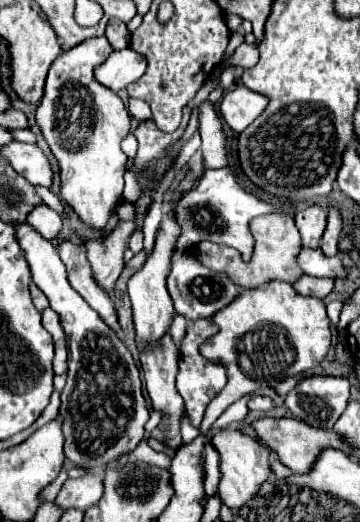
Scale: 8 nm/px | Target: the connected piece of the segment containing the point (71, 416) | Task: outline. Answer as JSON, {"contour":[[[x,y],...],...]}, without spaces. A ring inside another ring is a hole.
{"contour":[[[27,224],[17,226],[17,238],[31,266],[33,282],[45,292],[51,308],[61,316],[67,334],[69,372],[67,386],[61,392],[65,456],[75,466],[99,470],[107,462],[115,462],[129,454],[143,440],[149,410],[141,392],[139,370],[117,334],[111,332],[83,296],[71,288],[65,266],[53,244]]]}

